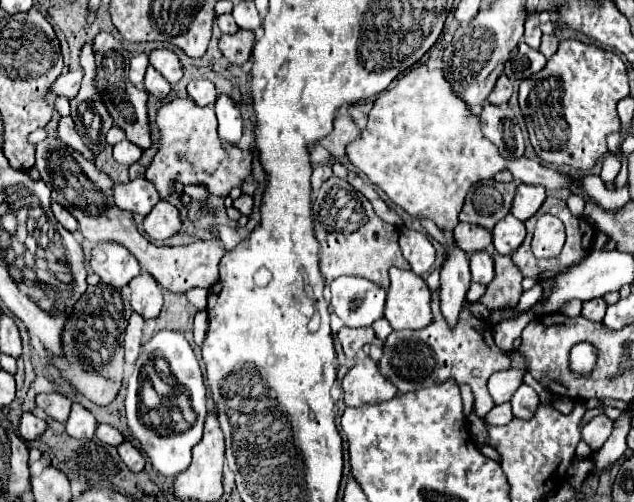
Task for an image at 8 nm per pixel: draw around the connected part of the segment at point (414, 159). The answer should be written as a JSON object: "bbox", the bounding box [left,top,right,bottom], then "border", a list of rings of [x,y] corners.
{"bbox":[347,64,573,234],"border":[[[425,64],[411,68],[397,80],[393,88],[377,96],[369,112],[367,128],[361,132],[359,140],[347,146],[347,158],[359,172],[363,172],[369,178],[371,184],[379,186],[389,196],[391,202],[395,202],[399,208],[403,208],[407,214],[415,218],[433,220],[447,234],[451,234],[451,230],[457,226],[457,216],[463,208],[465,196],[471,190],[471,186],[493,178],[497,172],[509,170],[517,182],[541,184],[547,190],[561,190],[561,188],[571,190],[573,184],[571,174],[561,174],[553,168],[537,164],[537,160],[529,160],[525,156],[515,160],[503,158],[497,146],[491,144],[481,134],[479,116],[471,114],[469,106],[451,90],[451,84],[443,76],[443,70],[441,68],[429,70]]]}

